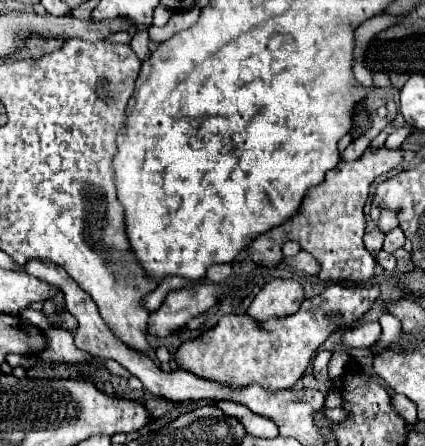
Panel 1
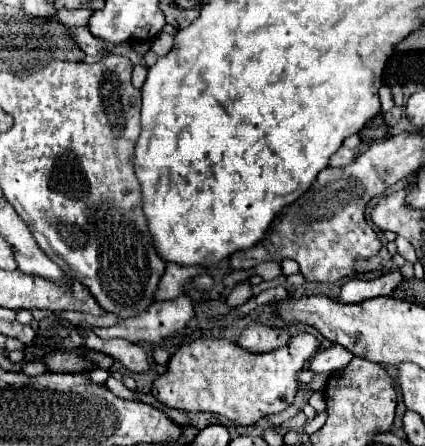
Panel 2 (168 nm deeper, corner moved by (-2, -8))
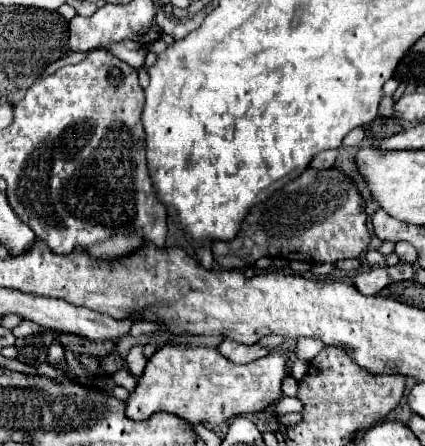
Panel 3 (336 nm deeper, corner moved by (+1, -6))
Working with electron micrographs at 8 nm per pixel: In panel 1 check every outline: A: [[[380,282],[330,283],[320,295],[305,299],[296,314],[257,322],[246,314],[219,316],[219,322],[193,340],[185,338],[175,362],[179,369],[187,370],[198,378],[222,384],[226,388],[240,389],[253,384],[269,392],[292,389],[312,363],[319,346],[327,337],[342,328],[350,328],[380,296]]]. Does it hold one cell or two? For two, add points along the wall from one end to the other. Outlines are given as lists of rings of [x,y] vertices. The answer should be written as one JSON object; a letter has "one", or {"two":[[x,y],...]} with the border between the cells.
{"A":"one"}

